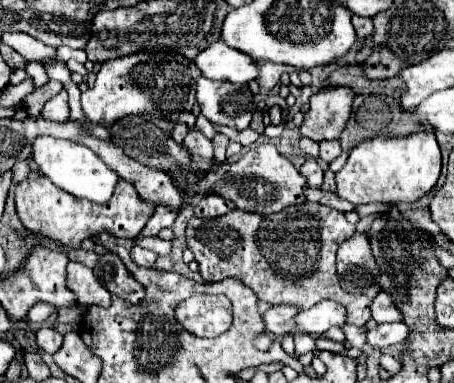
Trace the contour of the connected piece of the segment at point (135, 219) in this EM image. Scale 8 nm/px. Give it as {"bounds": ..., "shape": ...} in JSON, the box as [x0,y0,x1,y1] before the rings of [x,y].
{"bounds":[16,176,158,248],"shape":[[[40,176],[38,180],[28,178],[16,186],[16,210],[20,222],[30,232],[48,236],[68,248],[80,248],[80,242],[84,238],[92,238],[100,232],[108,232],[116,238],[136,238],[152,218],[156,208],[158,204],[140,200],[136,188],[132,188],[132,184],[126,180],[116,184],[116,192],[112,194],[112,200],[108,200],[108,204],[96,204],[84,198],[76,198],[62,188],[56,188],[46,176]]]}

